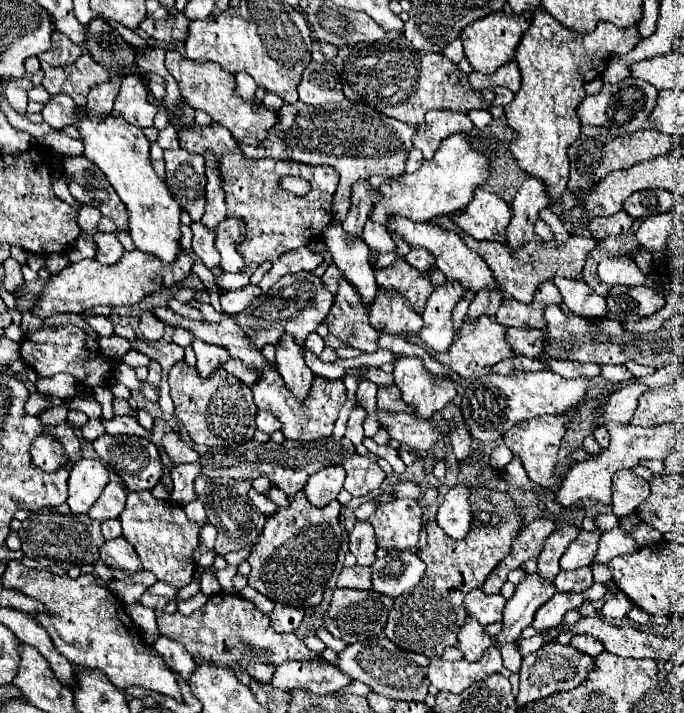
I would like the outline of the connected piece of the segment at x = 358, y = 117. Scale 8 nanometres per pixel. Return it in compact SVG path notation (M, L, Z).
M348 99L324 107L312 107L302 101L294 105L284 103L278 113L280 123L268 133L268 143L260 147L240 143L244 155L250 155L250 159L274 157L306 165L334 167L340 173L340 185L334 195L334 219L338 221L344 221L348 215L350 207L346 207L346 199L350 197L350 185L354 181L368 179L372 175L396 177L404 173L404 159L412 149L412 135L416 133L412 125L390 119L364 103L352 103Z

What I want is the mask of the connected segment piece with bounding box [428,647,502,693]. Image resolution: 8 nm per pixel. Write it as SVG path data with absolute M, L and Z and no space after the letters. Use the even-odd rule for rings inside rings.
M488 647L480 659L474 663L460 659L460 661L432 661L428 667L430 683L440 691L460 693L468 689L472 683L486 679L492 673L502 671L502 657L496 647Z

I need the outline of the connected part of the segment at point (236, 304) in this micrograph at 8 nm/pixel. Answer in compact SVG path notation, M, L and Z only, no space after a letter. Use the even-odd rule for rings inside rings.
M246 285L246 287L242 287L242 289L222 293L220 305L222 305L222 311L226 311L226 313L244 311L244 309L250 307L252 301L256 301L260 295L262 295L262 289L260 289L258 285Z

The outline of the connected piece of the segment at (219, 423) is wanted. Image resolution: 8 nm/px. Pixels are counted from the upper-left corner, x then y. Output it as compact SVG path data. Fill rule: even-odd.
M178 361L168 373L168 385L176 407L174 415L186 427L194 443L208 447L232 447L252 439L256 431L254 417L258 411L252 401L252 391L226 369L220 367L212 375L202 377L196 367Z

